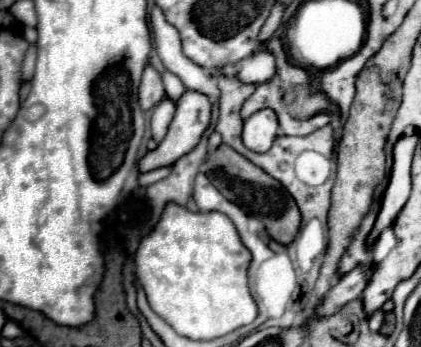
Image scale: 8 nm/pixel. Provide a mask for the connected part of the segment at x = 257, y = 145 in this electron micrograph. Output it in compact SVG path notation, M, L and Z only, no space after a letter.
M269 108L255 112L251 118L245 120L243 128L243 144L253 152L267 152L273 140L279 134L277 114Z

